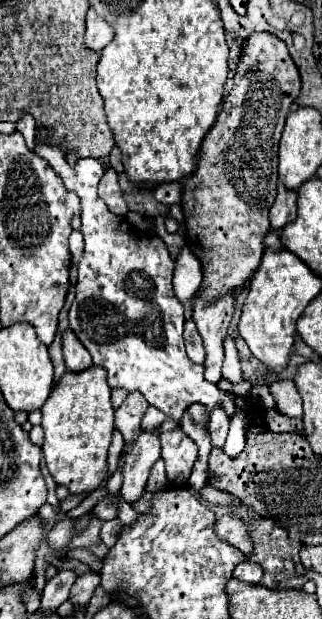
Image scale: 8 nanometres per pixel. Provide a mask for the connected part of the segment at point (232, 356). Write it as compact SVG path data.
M227 335L223 341L224 362L222 366L222 375L231 383L241 383L243 381L243 373L241 373L241 365L239 365L239 355L235 349L233 339Z

